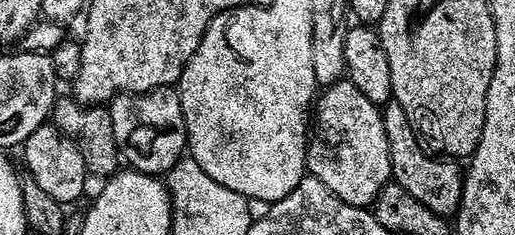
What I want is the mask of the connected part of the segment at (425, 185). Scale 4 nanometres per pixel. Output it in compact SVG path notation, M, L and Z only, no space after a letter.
M393 102L387 103L382 108L382 121L384 134L388 134L390 174L393 183L404 187L413 198L422 202L436 214L445 218L453 217L458 211L464 179L464 172L459 161L427 150L418 133L412 130L412 122L408 122L408 114L404 114L404 106Z

